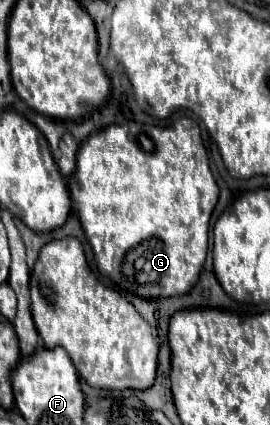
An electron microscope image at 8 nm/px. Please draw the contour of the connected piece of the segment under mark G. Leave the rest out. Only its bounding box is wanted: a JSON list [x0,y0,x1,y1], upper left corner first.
[67,116,219,298]

